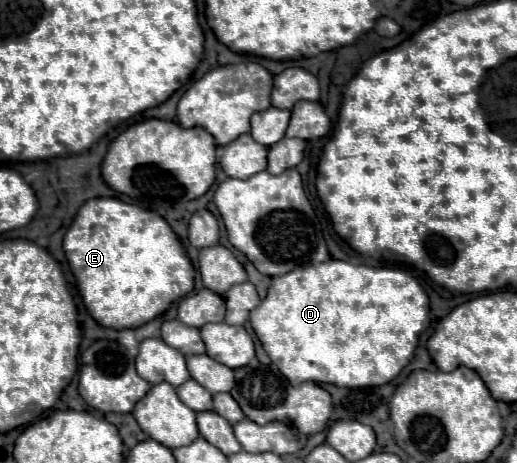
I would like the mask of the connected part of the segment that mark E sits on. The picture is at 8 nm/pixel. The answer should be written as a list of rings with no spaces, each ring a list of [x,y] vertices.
[[[92,198],[76,214],[72,226],[64,236],[64,252],[68,264],[78,280],[84,306],[90,316],[106,328],[138,328],[156,316],[164,314],[172,302],[184,298],[194,290],[194,266],[182,246],[180,238],[168,222],[154,210],[122,202],[118,198]]]

